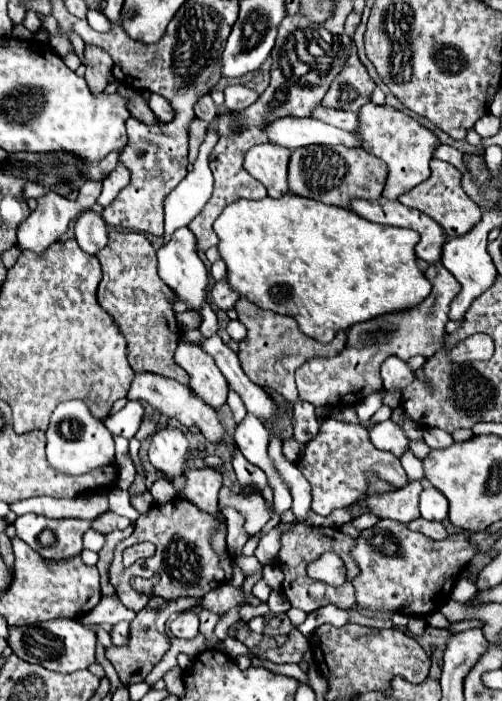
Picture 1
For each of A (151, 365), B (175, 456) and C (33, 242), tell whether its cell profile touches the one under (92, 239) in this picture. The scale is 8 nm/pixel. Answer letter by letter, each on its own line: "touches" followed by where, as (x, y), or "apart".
A: touches (106, 243)
B: apart
C: touches (80, 214)

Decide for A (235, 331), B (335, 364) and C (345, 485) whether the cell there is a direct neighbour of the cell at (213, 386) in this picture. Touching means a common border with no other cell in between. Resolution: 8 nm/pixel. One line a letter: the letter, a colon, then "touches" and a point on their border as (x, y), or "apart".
A: apart
B: apart
C: apart

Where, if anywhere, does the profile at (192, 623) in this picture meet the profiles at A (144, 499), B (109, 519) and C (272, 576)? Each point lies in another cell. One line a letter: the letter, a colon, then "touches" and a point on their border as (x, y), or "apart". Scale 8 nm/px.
A: apart
B: apart
C: apart

